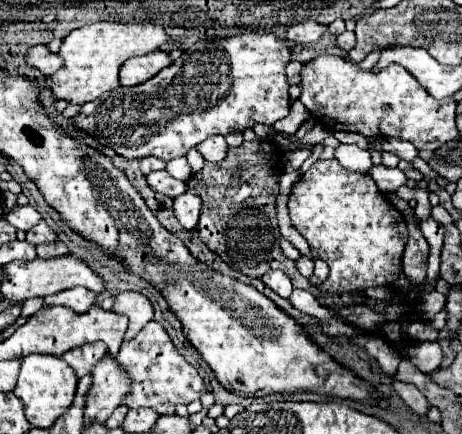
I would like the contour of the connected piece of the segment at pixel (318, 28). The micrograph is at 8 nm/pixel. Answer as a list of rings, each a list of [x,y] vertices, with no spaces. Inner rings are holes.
[[[302,21],[298,25],[292,25],[288,27],[286,31],[286,39],[292,41],[292,43],[312,43],[312,41],[318,41],[322,35],[326,33],[326,27],[324,25],[318,25],[314,21]]]

